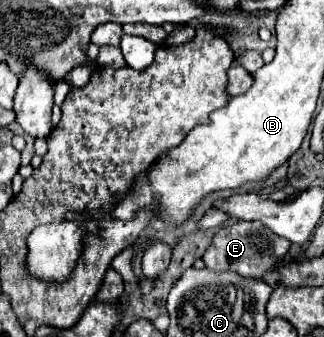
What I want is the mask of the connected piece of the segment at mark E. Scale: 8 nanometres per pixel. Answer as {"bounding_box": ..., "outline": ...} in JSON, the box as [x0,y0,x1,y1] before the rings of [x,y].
{"bounding_box":[202,222,288,278],"outline":[[[234,222],[230,226],[222,226],[202,256],[206,268],[214,272],[222,270],[232,270],[238,272],[240,276],[248,278],[262,278],[268,270],[274,270],[278,262],[284,260],[288,252],[288,240],[276,236],[270,228],[266,228],[262,222]]]}

